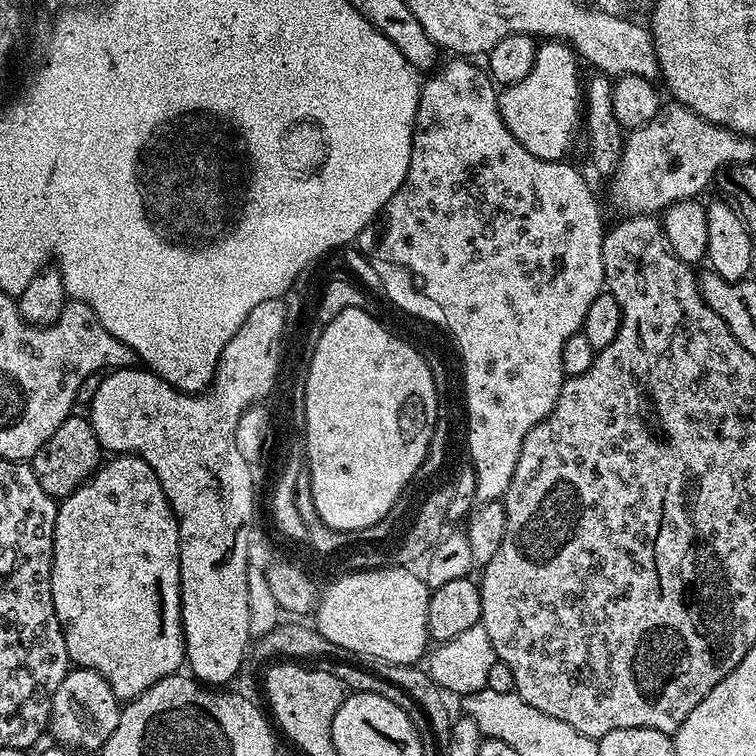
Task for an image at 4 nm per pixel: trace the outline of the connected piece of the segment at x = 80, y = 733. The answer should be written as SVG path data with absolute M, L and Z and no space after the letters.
M73 667L54 690L52 699L52 718L50 721L50 736L57 745L69 750L85 748L95 753L103 748L106 738L114 734L114 726L118 726L121 701L116 699L114 690L103 680L93 668Z

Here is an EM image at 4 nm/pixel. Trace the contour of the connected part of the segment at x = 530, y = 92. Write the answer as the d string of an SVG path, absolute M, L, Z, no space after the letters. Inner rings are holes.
M548 40L536 49L534 66L526 78L499 93L500 117L534 158L563 161L572 144L572 131L582 120L582 76L578 57L567 43ZM577 64L577 65L576 65Z

